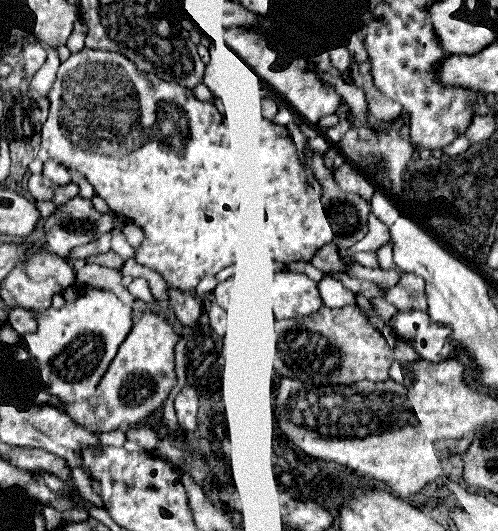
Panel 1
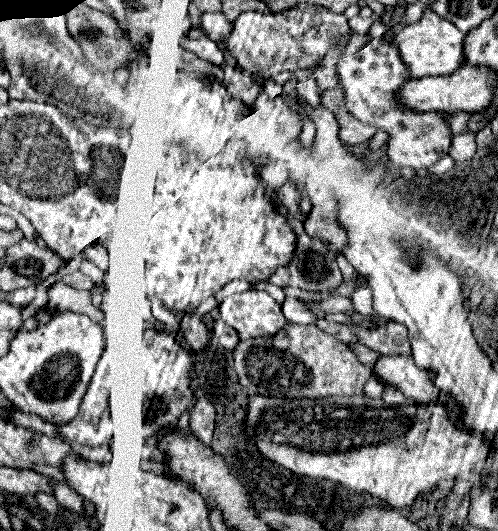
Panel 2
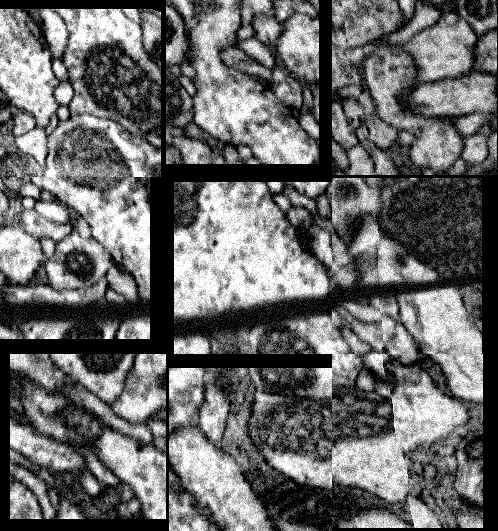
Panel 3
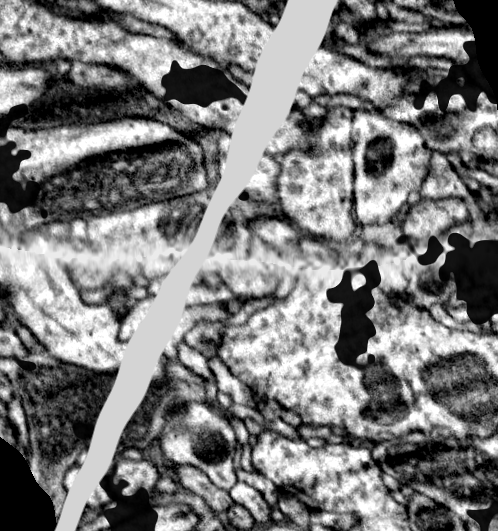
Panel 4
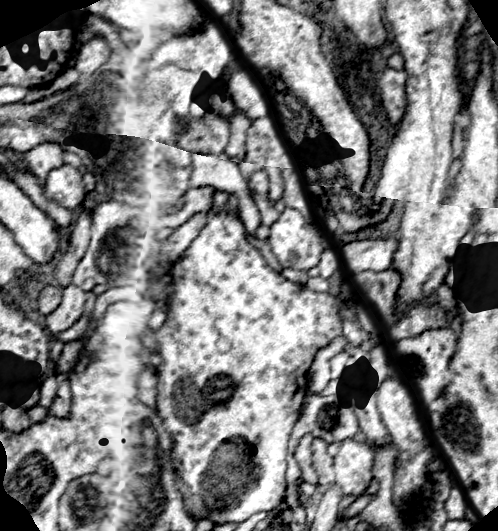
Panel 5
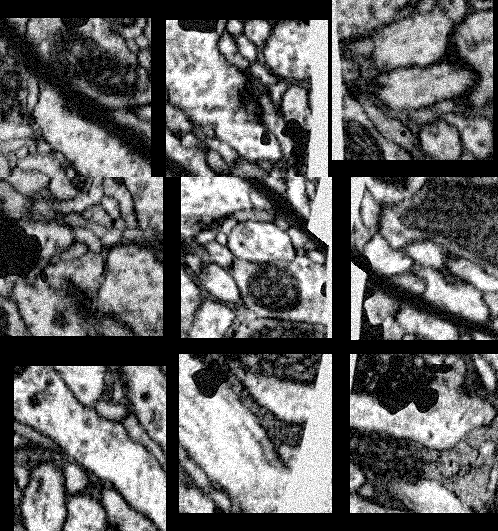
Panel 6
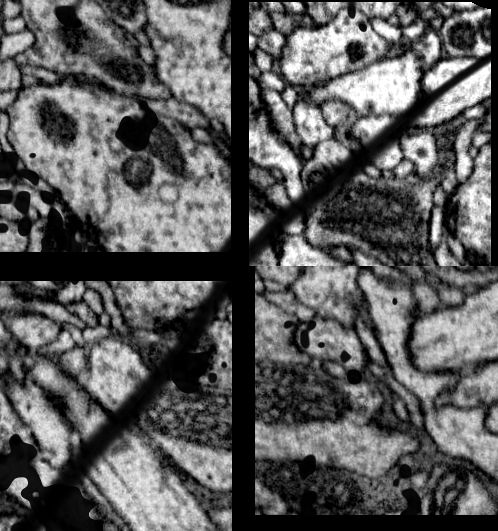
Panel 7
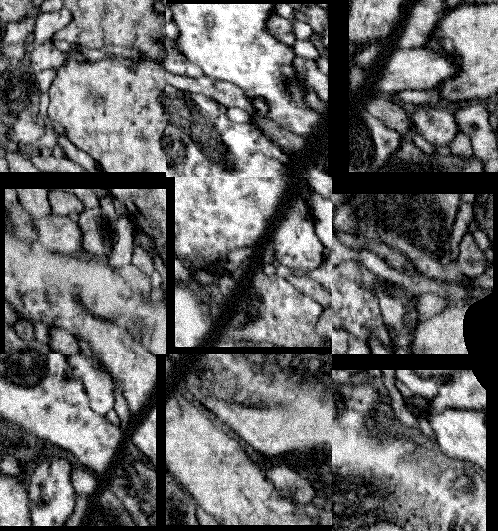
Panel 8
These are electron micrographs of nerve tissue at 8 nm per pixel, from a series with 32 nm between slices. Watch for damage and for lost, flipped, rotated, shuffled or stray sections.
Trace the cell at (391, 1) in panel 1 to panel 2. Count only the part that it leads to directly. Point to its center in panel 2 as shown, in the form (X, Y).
(370, 69)

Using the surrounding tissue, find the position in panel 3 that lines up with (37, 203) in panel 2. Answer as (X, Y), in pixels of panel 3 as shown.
(84, 194)

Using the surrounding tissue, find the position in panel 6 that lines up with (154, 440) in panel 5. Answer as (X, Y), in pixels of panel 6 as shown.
(117, 95)

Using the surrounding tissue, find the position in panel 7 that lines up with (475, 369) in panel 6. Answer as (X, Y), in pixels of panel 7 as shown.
(397, 400)

